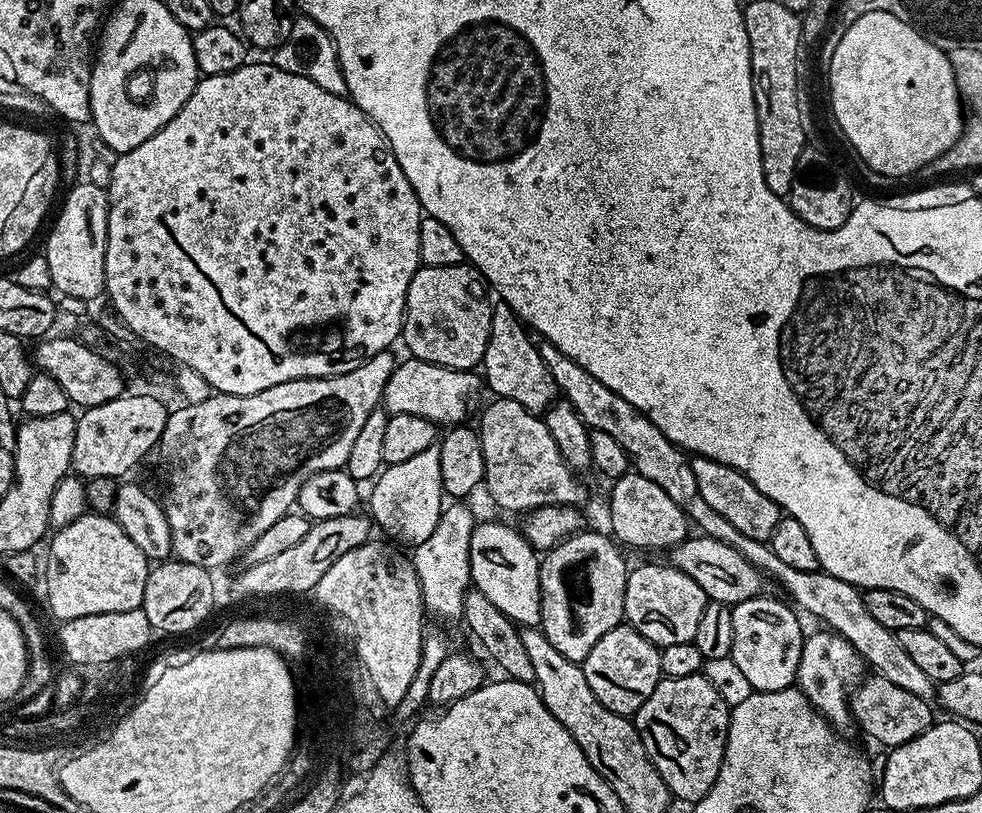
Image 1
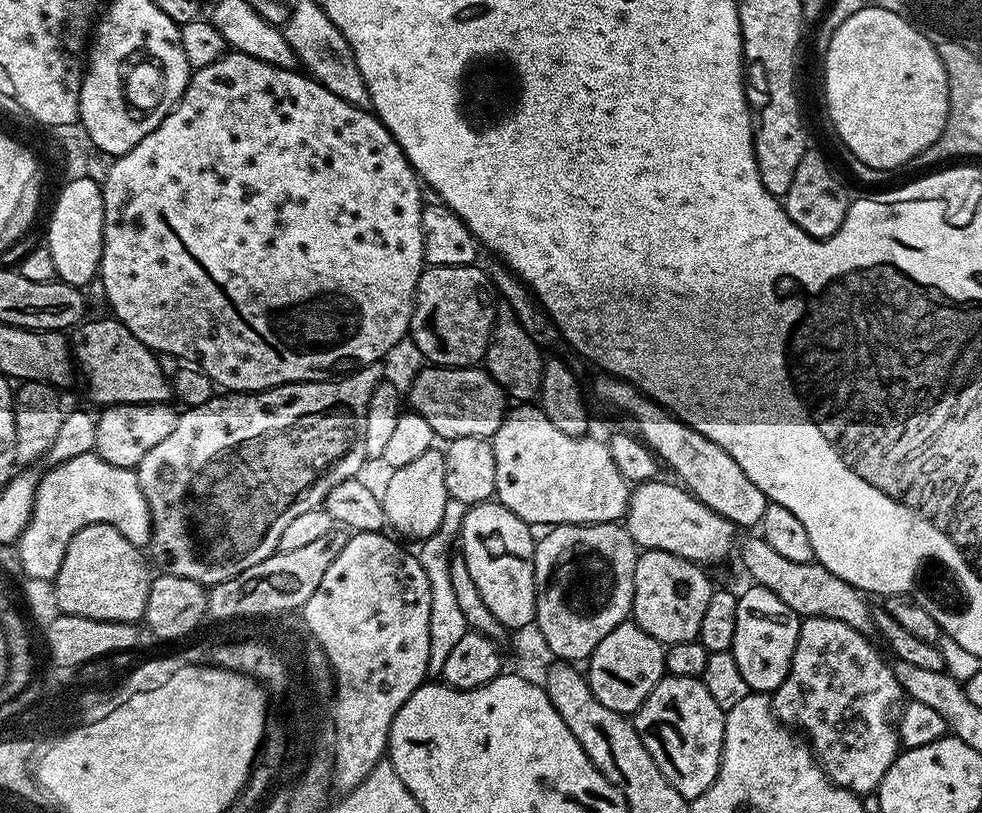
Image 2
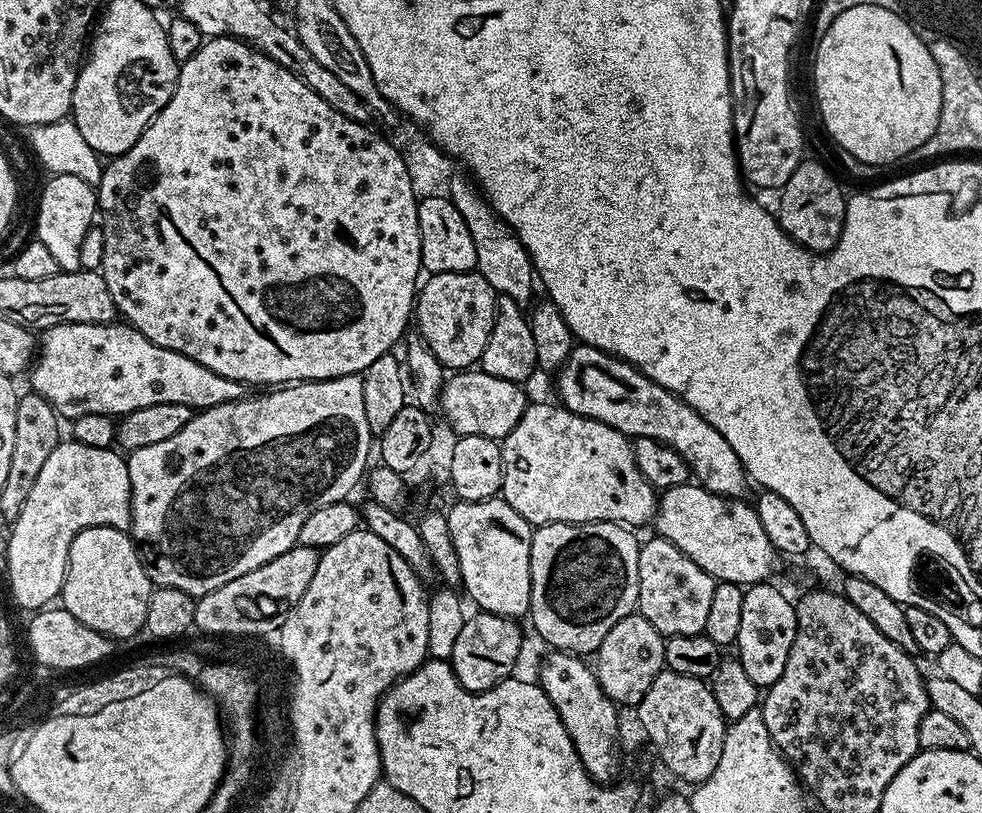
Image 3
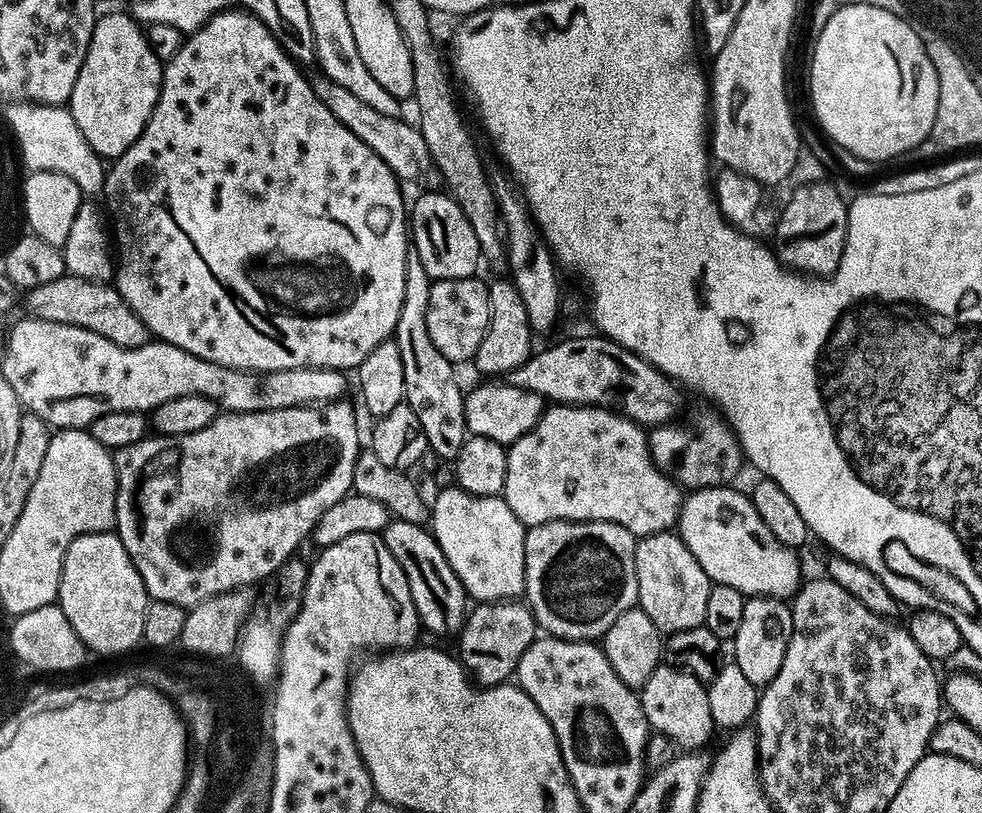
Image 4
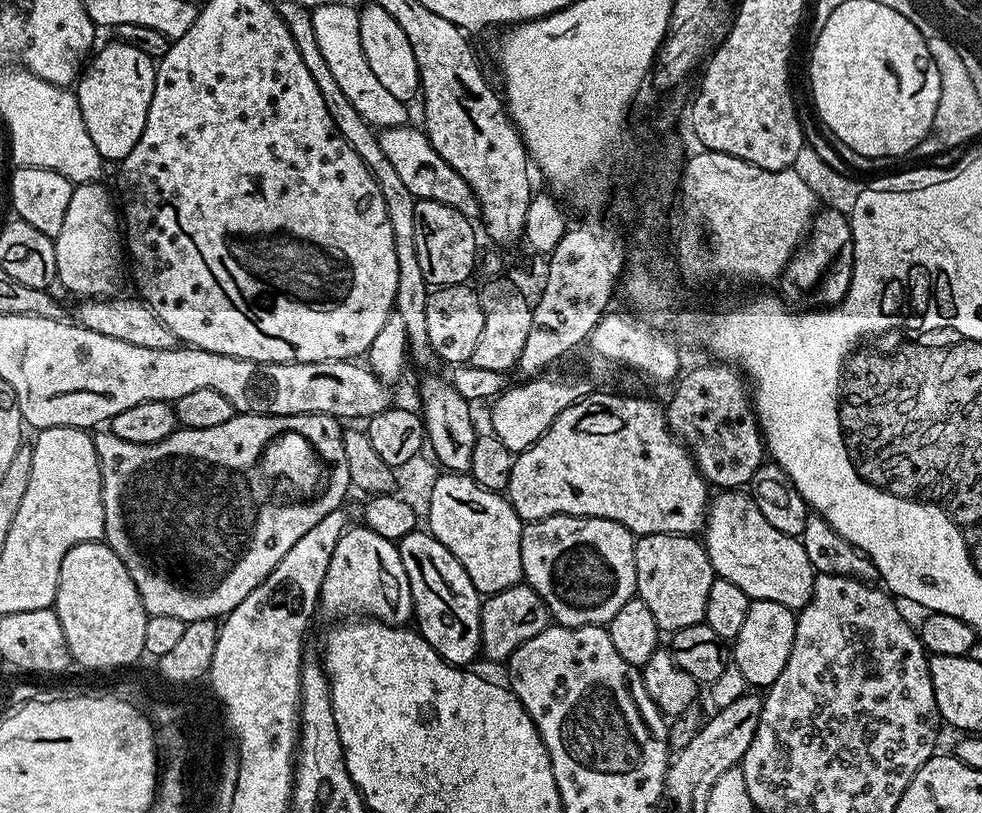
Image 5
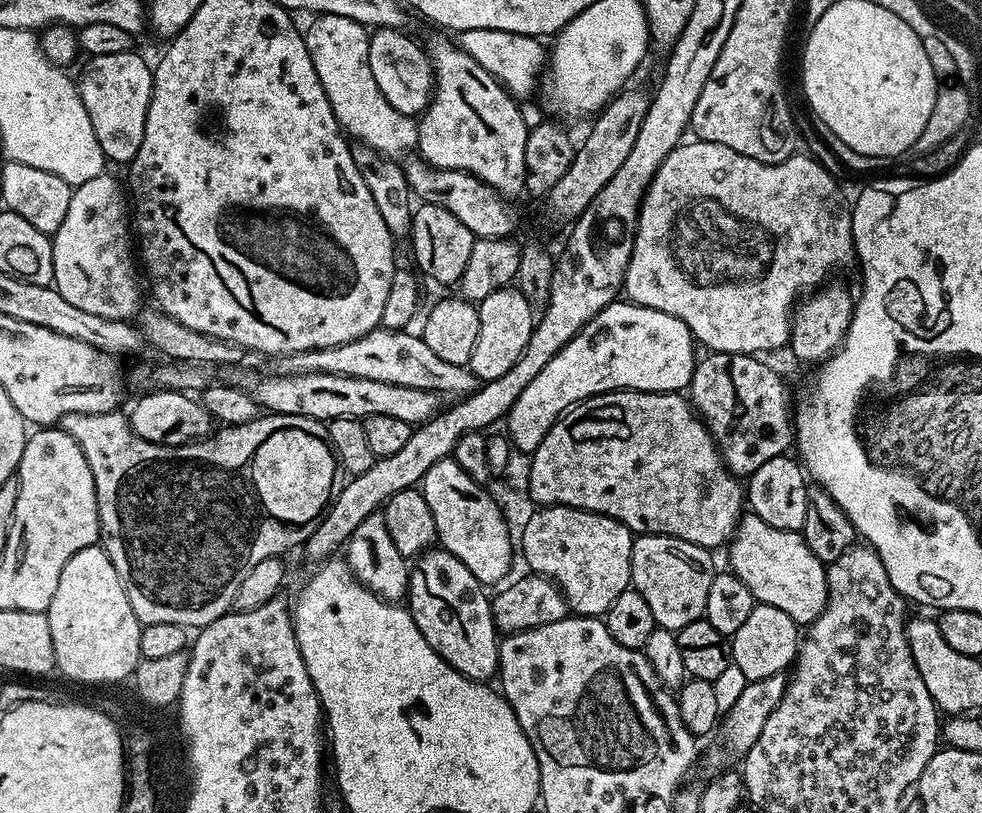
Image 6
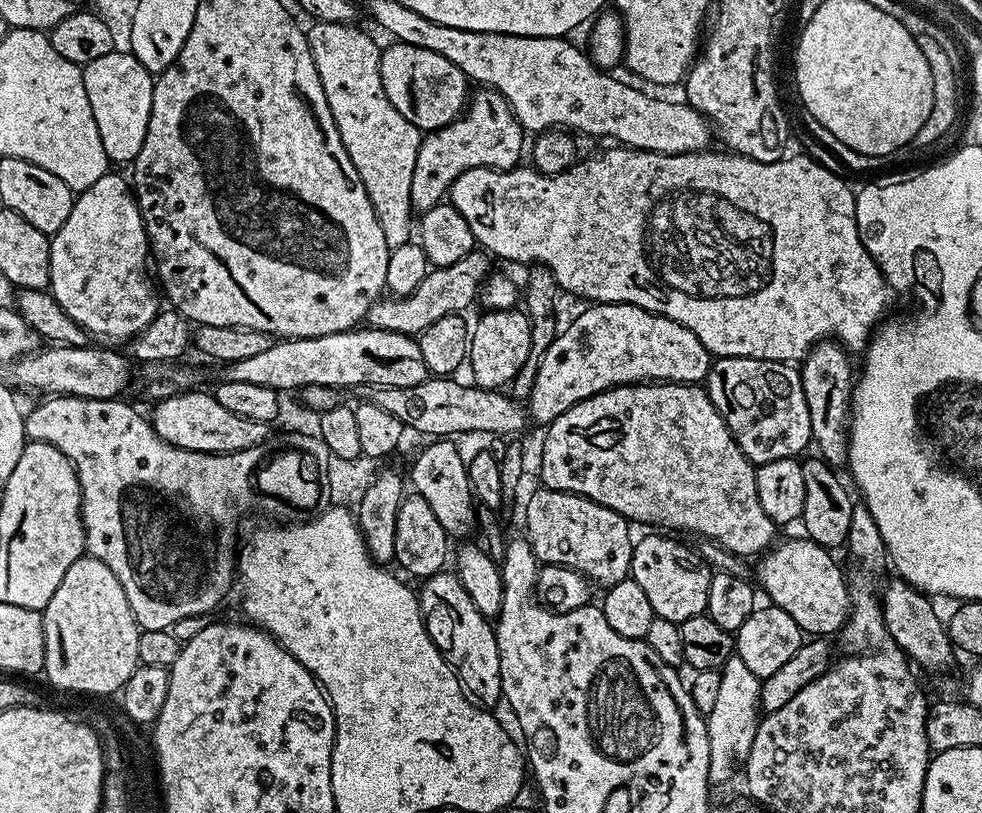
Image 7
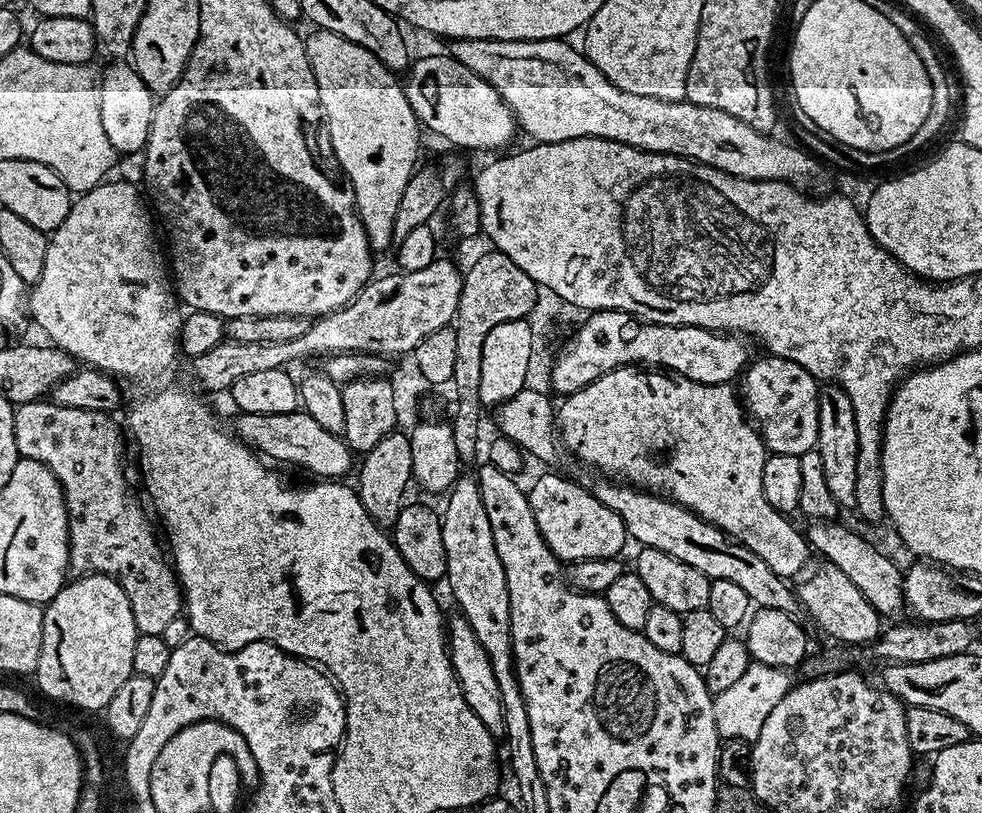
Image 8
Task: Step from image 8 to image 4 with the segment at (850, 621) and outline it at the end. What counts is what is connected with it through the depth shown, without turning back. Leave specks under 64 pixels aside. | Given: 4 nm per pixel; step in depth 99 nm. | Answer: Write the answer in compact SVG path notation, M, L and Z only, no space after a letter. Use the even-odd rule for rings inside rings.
M736 486L689 491L680 505L678 534L713 584L734 586L746 598L770 596L783 601L800 590L802 575L797 549L787 548L770 534L766 522L754 510L751 495L743 496Z

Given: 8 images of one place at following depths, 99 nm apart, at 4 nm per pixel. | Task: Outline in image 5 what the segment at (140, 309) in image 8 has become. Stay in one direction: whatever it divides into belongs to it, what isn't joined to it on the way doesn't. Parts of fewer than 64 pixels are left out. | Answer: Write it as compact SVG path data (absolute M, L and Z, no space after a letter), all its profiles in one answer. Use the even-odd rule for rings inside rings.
M103 183L77 184L70 194L70 206L66 218L62 218L62 230L54 237L56 246L56 278L59 287L73 292L76 298L107 298L121 291L120 280L116 276L125 275L126 248L122 243L122 220L118 208L112 205L112 196L103 188Z

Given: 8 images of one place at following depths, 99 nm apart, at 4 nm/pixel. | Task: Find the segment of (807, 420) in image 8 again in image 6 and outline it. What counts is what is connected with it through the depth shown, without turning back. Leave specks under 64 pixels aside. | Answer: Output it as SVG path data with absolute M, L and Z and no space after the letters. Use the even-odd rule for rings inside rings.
M708 352L697 359L692 381L686 389L696 415L708 427L708 433L712 435L725 466L737 478L752 476L754 470L762 466L762 462L770 462L770 458L785 455L794 444L794 408L788 405L788 388L783 378L760 360L763 359L755 355Z

